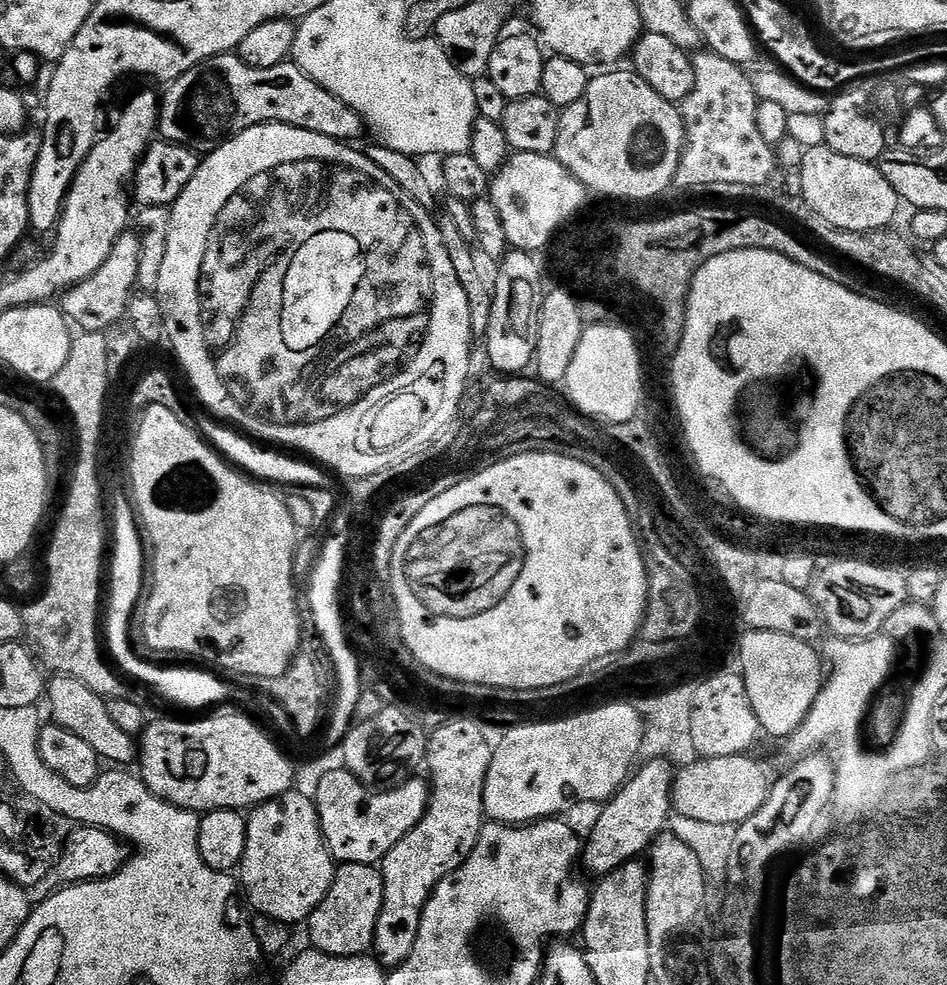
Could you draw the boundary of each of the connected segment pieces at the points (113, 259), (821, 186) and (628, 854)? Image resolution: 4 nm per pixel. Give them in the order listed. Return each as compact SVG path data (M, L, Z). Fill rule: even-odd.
M125 234L120 236L110 252L110 258L90 278L83 280L81 284L75 284L74 287L59 297L58 307L69 321L77 329L85 332L103 332L107 333L109 329L120 324L128 315L128 305L131 304L134 293L138 288L138 266L140 265L140 236L134 234Z
M823 146L810 148L803 153L800 160L798 175L802 182L800 196L803 203L810 205L814 214L818 214L830 226L834 226L843 232L878 232L889 227L888 224L896 216L896 211L902 208L902 201L899 194L886 182L876 164L858 162L858 158L842 158L842 154L834 154L834 150Z
M664 758L645 759L628 777L628 783L599 809L599 811L601 810L600 821L593 826L588 840L586 836L586 847L582 852L583 867L585 864L590 871L598 872L597 874L610 873L628 861L635 861L637 858L643 857L652 847L657 836L669 827L668 815L671 817L674 812L672 807L674 768L667 763L671 764Z

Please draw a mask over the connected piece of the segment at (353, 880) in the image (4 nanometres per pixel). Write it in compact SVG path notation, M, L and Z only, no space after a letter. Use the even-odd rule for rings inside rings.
M340 864L318 910L306 922L312 948L327 956L362 956L372 948L378 914L384 901L384 873L371 864Z

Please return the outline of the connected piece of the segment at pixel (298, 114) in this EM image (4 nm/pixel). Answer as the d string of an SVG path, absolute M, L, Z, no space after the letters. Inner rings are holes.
M236 54L215 56L171 81L167 88L168 93L162 96L158 104L159 135L167 143L184 144L193 148L197 154L207 154L215 148L221 148L227 140L233 140L238 134L242 134L242 130L250 130L259 124L289 124L345 142L356 142L356 139L366 132L364 119L357 112L346 106L342 98L334 98L330 90L318 86L318 82L314 82L314 78L307 76L294 62L269 68L255 68Z

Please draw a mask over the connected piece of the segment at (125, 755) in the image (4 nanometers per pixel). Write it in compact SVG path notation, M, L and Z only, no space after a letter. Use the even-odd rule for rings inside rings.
M53 675L46 684L46 704L52 711L51 723L70 730L70 734L78 734L94 749L94 754L100 756L101 761L112 766L132 766L138 760L138 744L127 731L125 725L119 724L116 717L110 714L105 697L94 694L90 686L78 682L78 678ZM132 764L132 765L128 765Z

